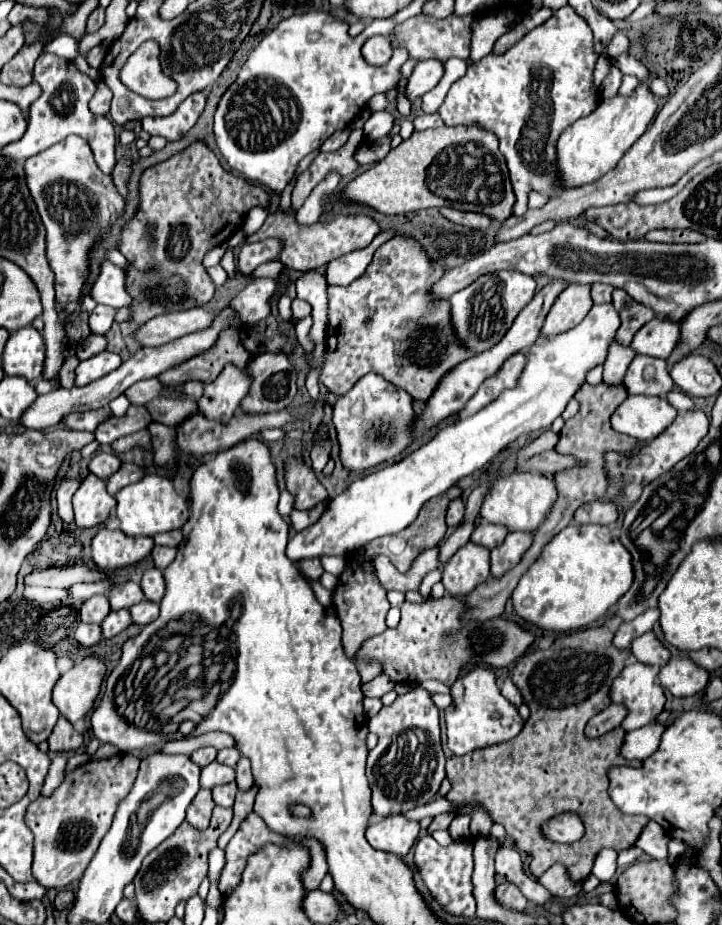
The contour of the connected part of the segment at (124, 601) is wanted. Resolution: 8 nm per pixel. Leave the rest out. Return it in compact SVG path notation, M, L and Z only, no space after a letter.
M123 582L119 586L113 586L111 594L109 594L111 610L131 608L133 604L139 604L143 598L145 598L145 594L137 582Z

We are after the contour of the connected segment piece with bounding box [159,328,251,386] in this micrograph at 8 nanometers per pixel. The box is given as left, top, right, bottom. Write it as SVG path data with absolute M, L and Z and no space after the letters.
M227 328L221 333L215 346L212 346L209 352L203 352L177 368L163 372L159 376L159 380L163 384L173 384L173 386L179 386L187 380L211 382L211 380L215 380L215 376L219 376L219 372L223 370L223 366L227 362L233 362L243 368L243 366L247 366L249 356L251 354L247 352L247 348L241 342L239 329Z

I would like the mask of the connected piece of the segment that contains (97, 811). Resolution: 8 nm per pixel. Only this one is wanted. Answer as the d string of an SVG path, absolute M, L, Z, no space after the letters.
M117 754L107 760L91 760L69 772L63 784L49 796L39 796L25 814L25 822L35 836L33 878L45 888L65 888L83 878L91 856L99 848L99 840L109 832L117 802L131 790L139 758L133 754Z

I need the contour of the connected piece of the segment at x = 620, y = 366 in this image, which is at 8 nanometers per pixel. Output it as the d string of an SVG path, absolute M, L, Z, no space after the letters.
M611 340L605 364L603 364L603 380L607 384L615 384L623 380L623 372L627 370L627 366L631 364L631 360L635 358L635 352L629 346L619 344L617 340Z

